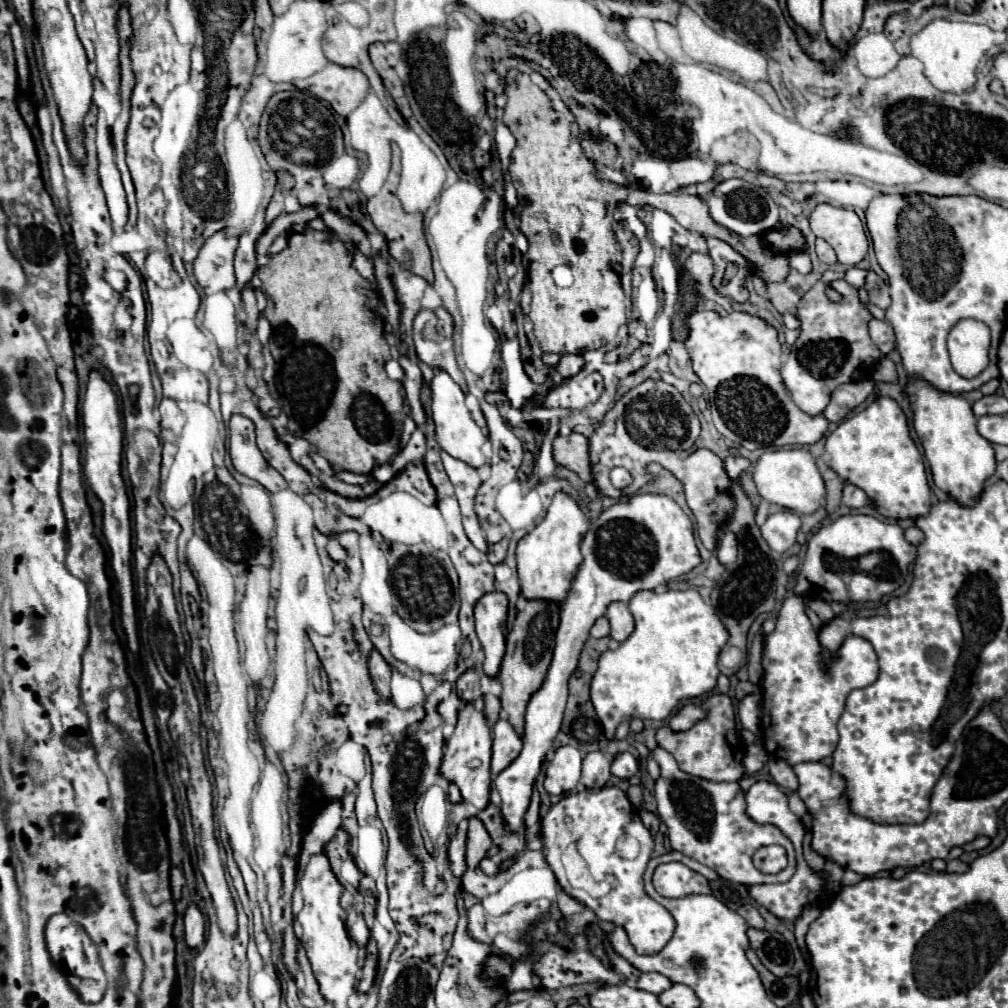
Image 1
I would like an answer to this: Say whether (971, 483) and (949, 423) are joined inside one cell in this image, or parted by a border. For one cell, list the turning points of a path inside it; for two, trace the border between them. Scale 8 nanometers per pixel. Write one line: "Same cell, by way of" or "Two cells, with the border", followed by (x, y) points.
Same cell, by way of (954, 450)

